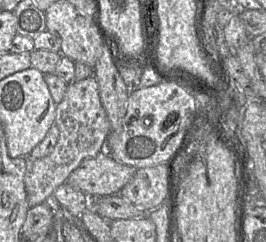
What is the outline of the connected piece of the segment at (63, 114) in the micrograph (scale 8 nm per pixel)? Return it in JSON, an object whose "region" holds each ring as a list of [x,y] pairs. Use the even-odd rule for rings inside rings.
{"region":[[[94,75],[68,83],[66,93],[56,108],[55,124],[59,129],[59,138],[54,150],[43,158],[35,159],[30,155],[27,157],[24,184],[30,208],[44,203],[53,195],[55,189],[66,183],[83,160],[106,151],[106,139],[111,128]]]}

